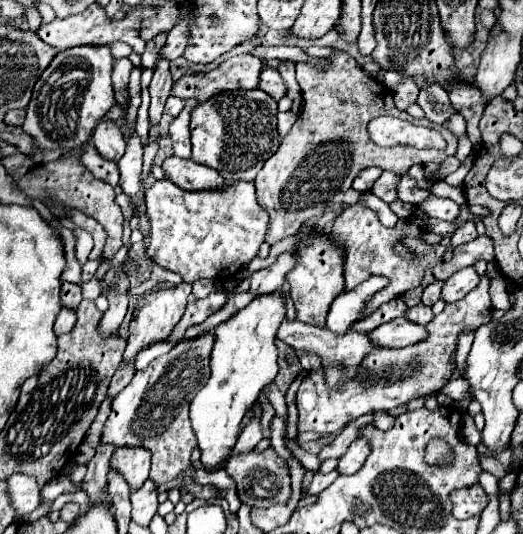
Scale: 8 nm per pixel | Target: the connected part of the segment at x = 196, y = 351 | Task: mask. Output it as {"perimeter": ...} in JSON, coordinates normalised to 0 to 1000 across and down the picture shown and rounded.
{"perimeter":[[[396,624],[380,635],[342,639],[335,654],[300,669],[281,691],[262,695],[250,717],[212,755],[212,773],[189,818],[189,833],[224,837],[273,837],[289,845],[289,890],[296,908],[331,901],[342,886],[354,886],[361,923],[377,934],[411,934],[411,912],[384,912],[365,904],[369,875],[365,848],[377,837],[377,818],[361,792],[361,758],[377,732],[400,706],[400,665],[407,654],[407,627]]]}

